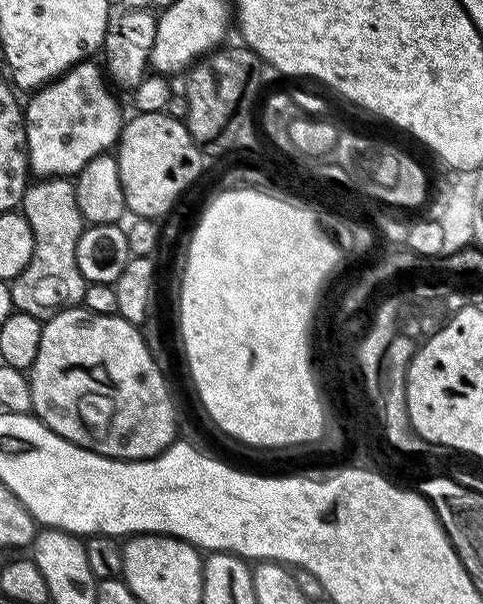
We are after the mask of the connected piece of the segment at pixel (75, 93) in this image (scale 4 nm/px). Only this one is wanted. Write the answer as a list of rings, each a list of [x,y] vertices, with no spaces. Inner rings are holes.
[[[95,61],[76,63],[58,79],[34,92],[28,103],[26,100],[27,165],[32,176],[39,179],[78,176],[91,161],[118,144],[125,114],[107,88],[104,68],[91,62]]]

